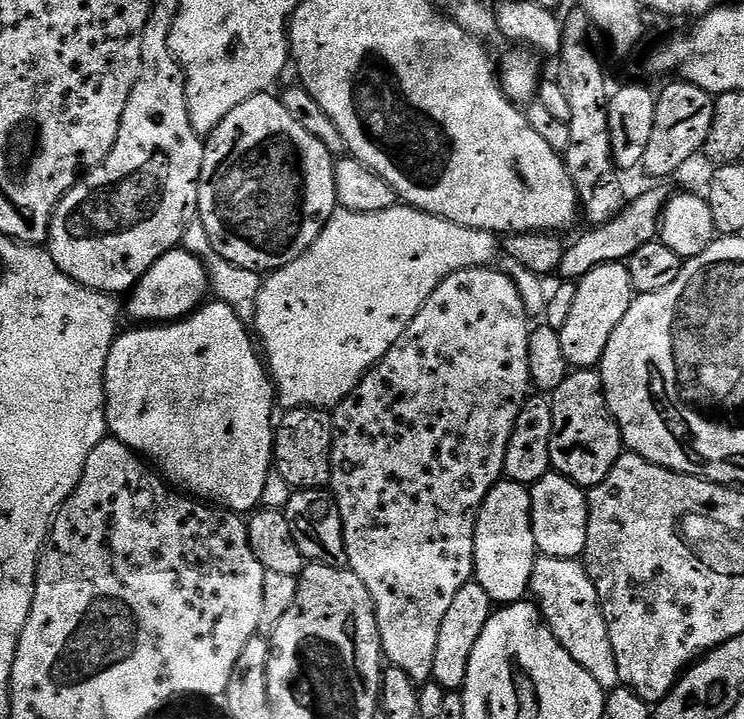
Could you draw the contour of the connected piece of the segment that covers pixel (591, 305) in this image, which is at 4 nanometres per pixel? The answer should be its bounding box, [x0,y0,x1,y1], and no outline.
[559,263,634,370]

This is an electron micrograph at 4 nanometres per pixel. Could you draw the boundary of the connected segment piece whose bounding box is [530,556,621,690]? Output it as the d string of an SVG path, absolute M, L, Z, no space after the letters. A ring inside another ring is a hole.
M540 556L532 571L530 592L545 624L554 638L558 638L566 654L570 654L570 658L574 658L574 662L578 662L578 666L582 666L582 670L598 682L598 686L605 690L621 687L618 662L614 662L614 646L610 646L610 634L598 590L594 590L594 582L590 582L583 563L579 559Z

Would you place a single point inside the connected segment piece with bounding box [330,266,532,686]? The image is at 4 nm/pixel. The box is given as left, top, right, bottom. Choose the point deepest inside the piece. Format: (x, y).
(418, 444)

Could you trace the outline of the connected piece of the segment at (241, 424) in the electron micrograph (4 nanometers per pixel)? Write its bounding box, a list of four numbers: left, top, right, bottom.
[104,299,278,514]

